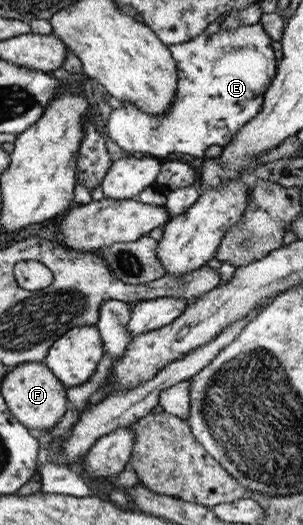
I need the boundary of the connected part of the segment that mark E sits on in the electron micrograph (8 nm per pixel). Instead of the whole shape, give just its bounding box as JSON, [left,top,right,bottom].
[107,23,278,160]

